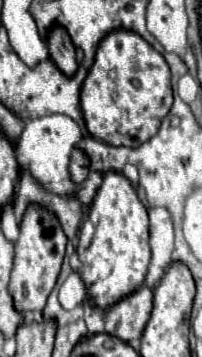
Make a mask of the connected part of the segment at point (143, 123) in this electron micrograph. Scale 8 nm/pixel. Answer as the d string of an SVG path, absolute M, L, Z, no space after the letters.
M115 30L107 34L81 90L81 108L89 134L109 146L137 148L157 134L171 104L171 74L165 58L135 32Z

